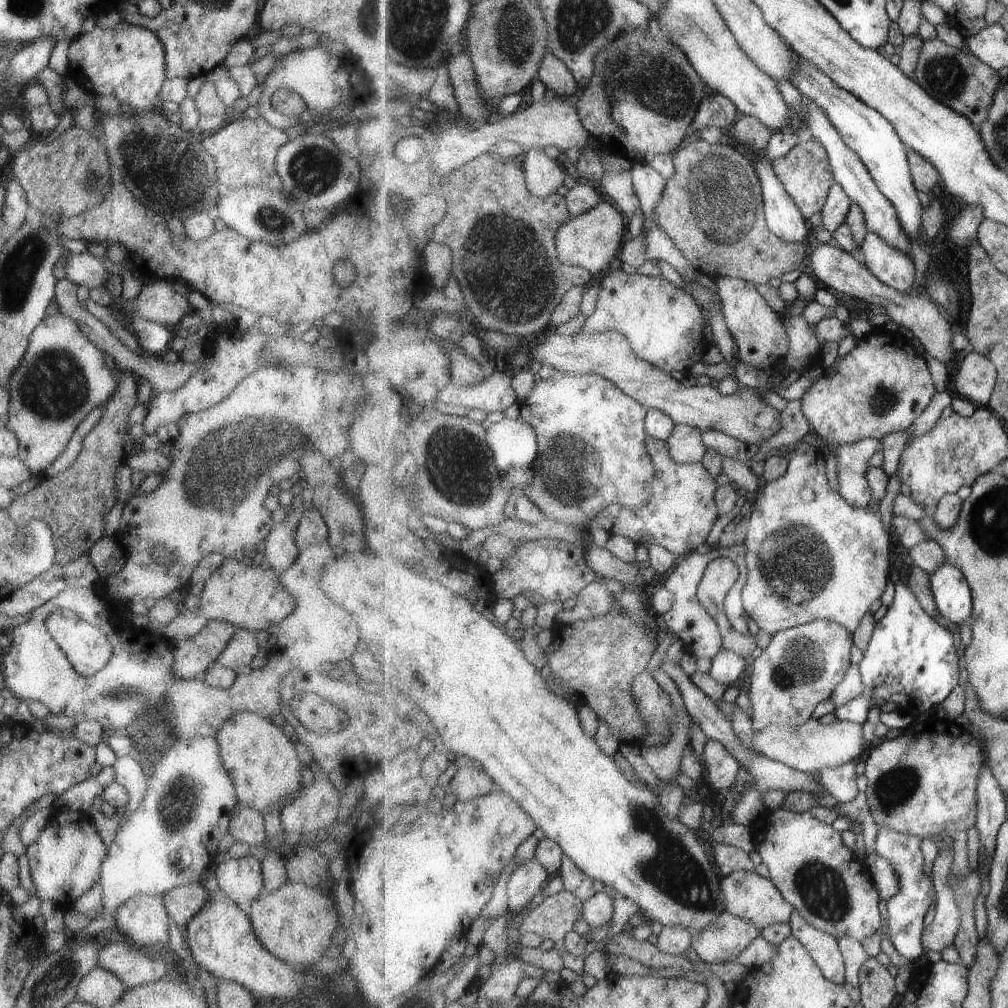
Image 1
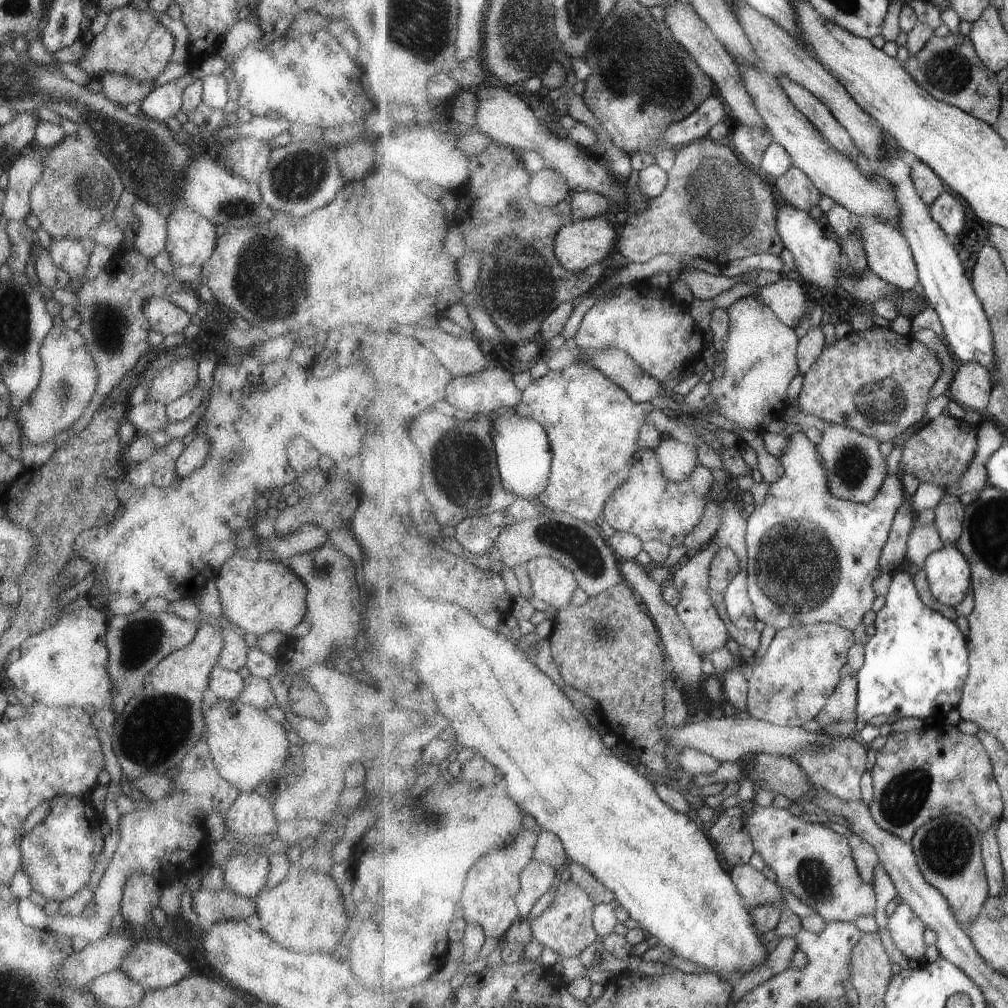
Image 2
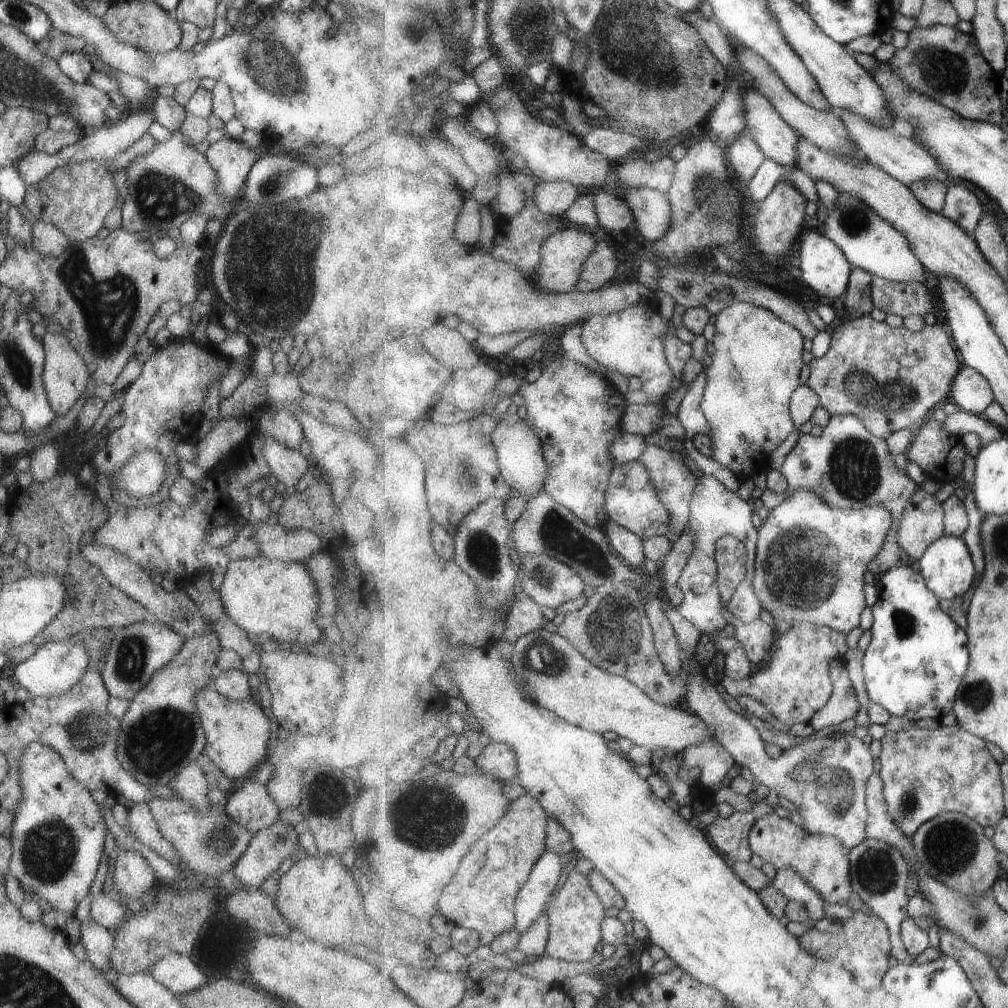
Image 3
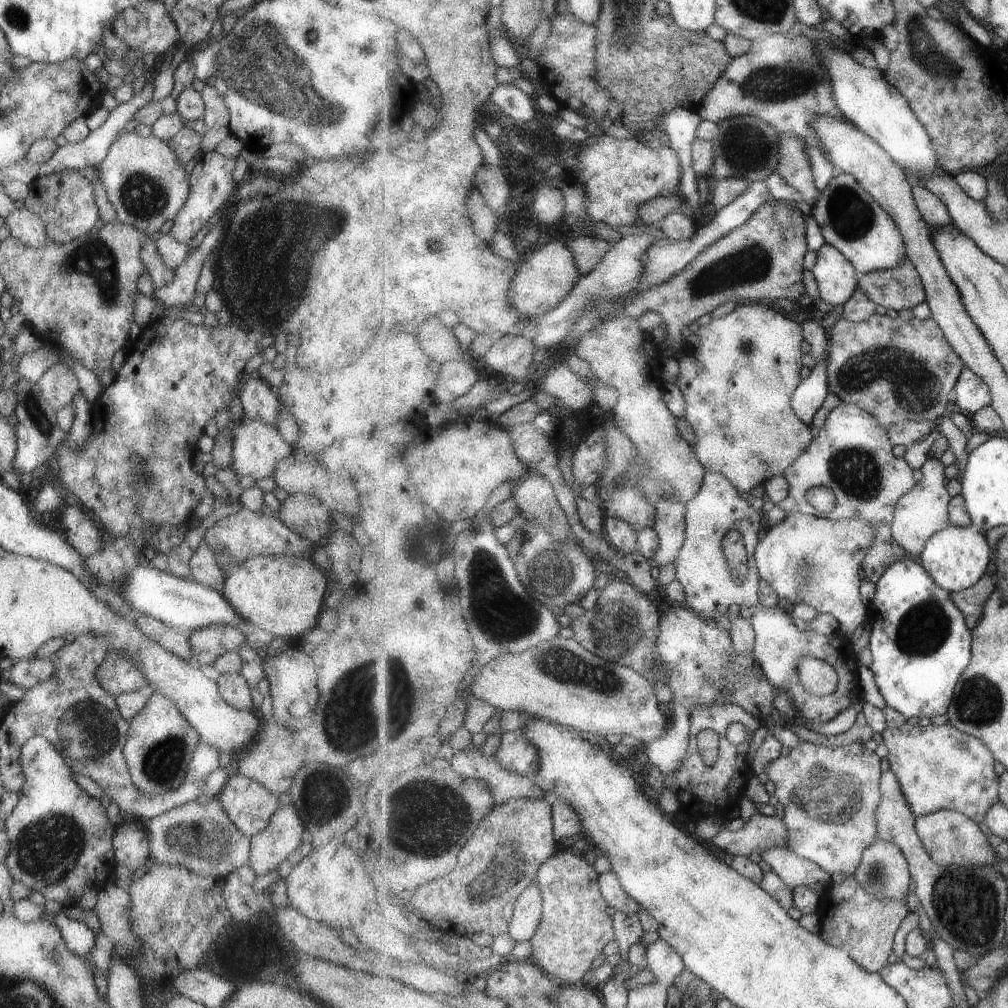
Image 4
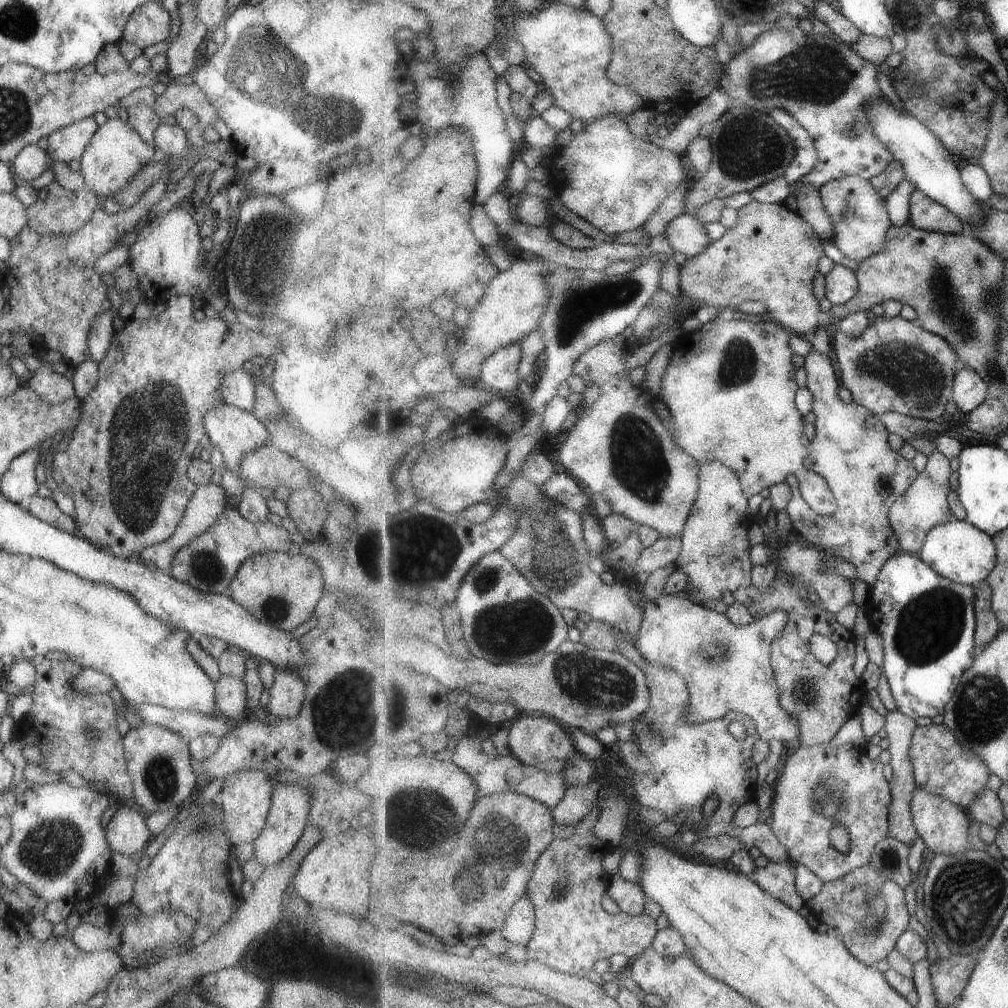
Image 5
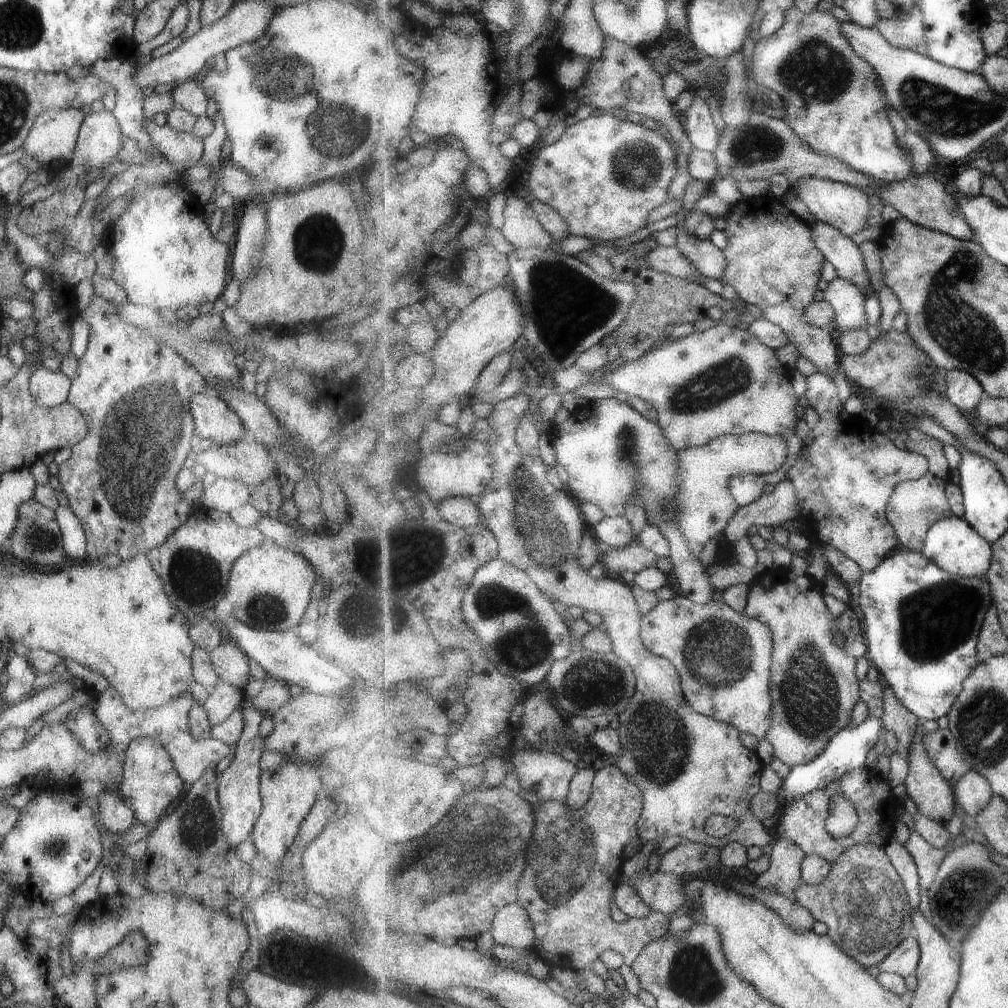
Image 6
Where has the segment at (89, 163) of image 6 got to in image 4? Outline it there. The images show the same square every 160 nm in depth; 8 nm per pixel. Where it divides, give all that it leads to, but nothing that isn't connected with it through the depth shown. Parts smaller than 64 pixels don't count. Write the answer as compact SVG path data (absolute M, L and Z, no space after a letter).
M131 131L117 134L95 167L99 170L98 181L105 189L106 199L116 211L116 219L140 230L148 238L165 229L191 194L189 166L180 163L167 141L153 135L143 138Z

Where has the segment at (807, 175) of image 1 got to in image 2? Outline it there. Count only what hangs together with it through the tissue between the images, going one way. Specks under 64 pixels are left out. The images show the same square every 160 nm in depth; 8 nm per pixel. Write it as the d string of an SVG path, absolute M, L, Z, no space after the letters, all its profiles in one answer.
M795 164L783 176L780 176L774 184L776 188L775 195L778 200L781 200L781 202L790 202L804 211L808 211L812 206L819 206L821 197L823 196L820 188L817 188L817 185L801 170L801 167Z

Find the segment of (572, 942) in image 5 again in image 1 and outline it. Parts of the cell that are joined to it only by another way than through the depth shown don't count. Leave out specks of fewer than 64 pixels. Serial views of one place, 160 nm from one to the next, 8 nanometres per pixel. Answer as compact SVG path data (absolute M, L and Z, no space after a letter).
M562 889L541 904L528 910L522 918L521 934L535 933L549 939L559 950L565 946L565 934L575 932L575 922L585 918L585 904L575 893Z

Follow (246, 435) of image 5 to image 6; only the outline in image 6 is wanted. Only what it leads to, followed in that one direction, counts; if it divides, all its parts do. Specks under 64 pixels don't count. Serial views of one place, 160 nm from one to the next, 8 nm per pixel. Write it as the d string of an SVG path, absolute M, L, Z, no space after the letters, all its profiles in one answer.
M212 392L193 394L187 400L193 432L199 439L223 445L246 437L241 420Z

